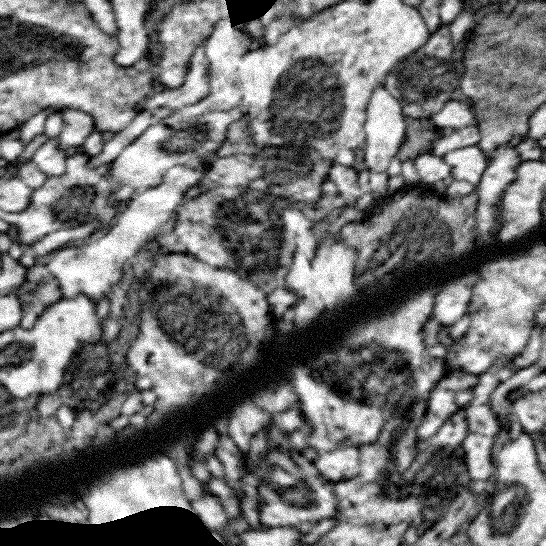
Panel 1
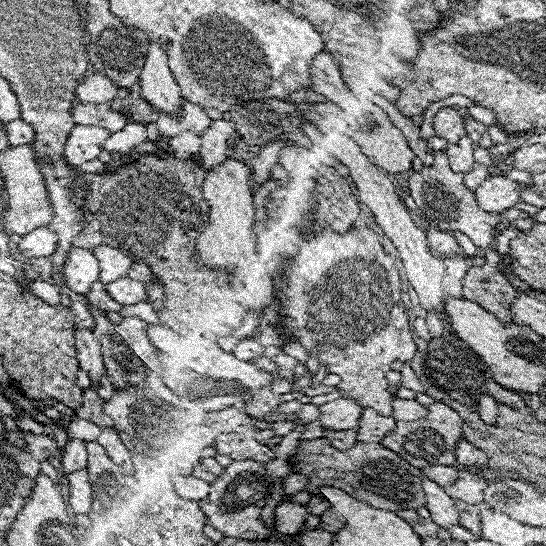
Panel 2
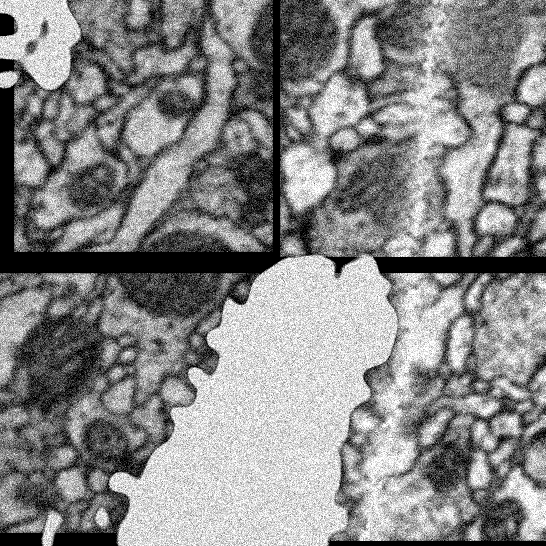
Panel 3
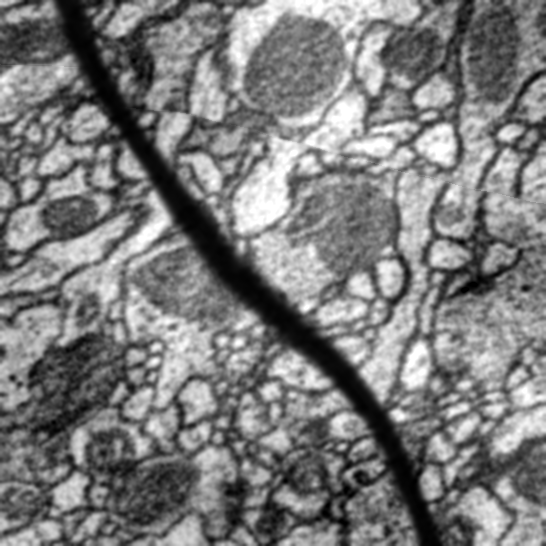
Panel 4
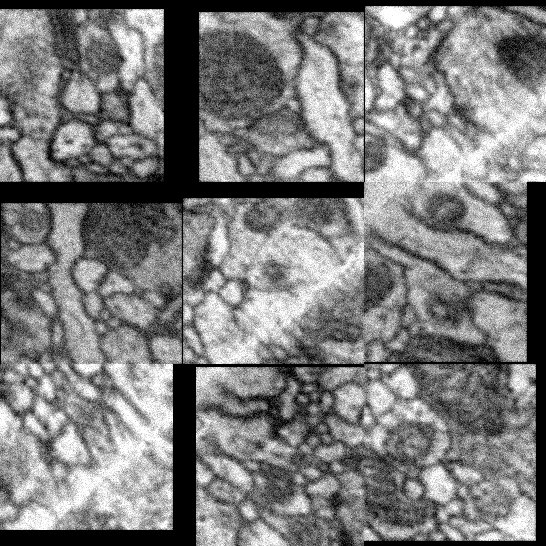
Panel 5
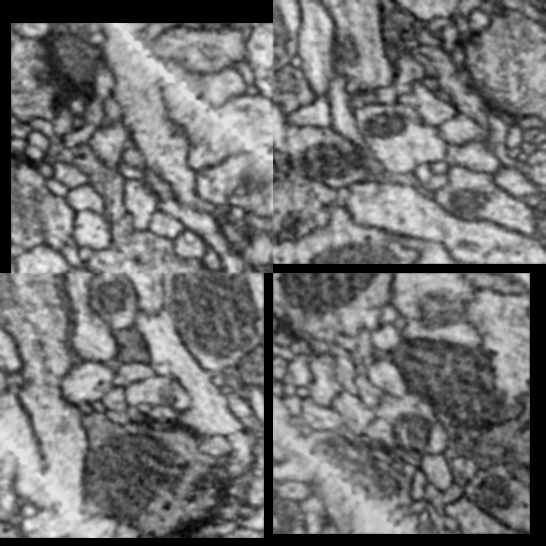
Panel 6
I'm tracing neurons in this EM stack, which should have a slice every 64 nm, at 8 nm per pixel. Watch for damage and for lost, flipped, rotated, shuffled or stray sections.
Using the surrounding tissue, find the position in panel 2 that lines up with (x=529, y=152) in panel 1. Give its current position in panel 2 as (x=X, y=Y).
(x=17, y=137)

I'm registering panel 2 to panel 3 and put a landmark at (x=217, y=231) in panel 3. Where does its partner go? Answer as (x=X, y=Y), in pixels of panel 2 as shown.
(x=336, y=250)

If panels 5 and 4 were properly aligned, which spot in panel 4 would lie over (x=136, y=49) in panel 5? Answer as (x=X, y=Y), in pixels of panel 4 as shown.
(x=368, y=41)

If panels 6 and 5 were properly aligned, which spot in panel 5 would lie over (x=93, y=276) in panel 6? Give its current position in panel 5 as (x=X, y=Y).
(x=85, y=36)

